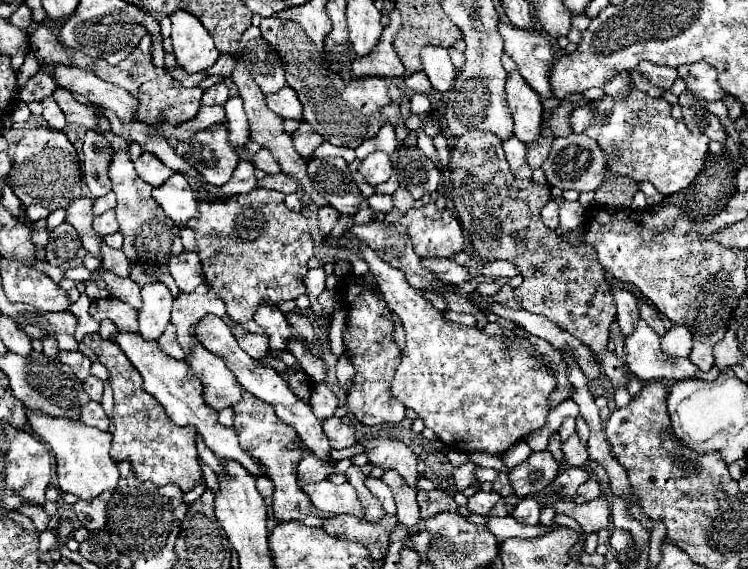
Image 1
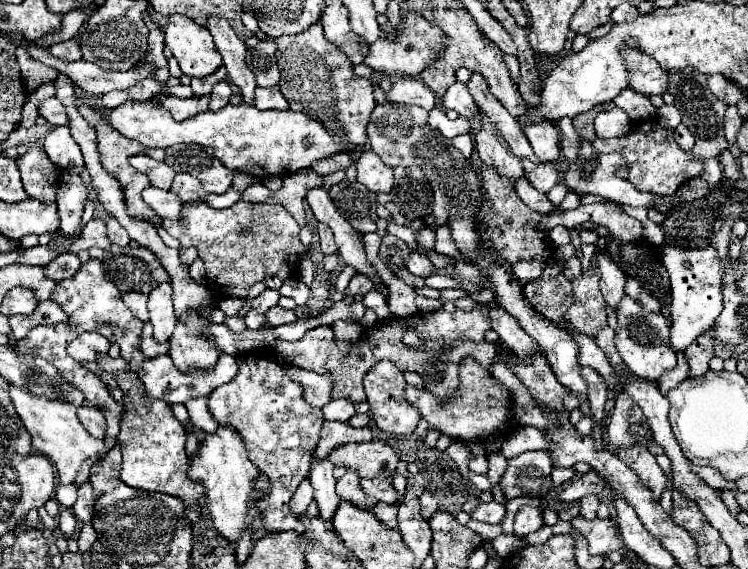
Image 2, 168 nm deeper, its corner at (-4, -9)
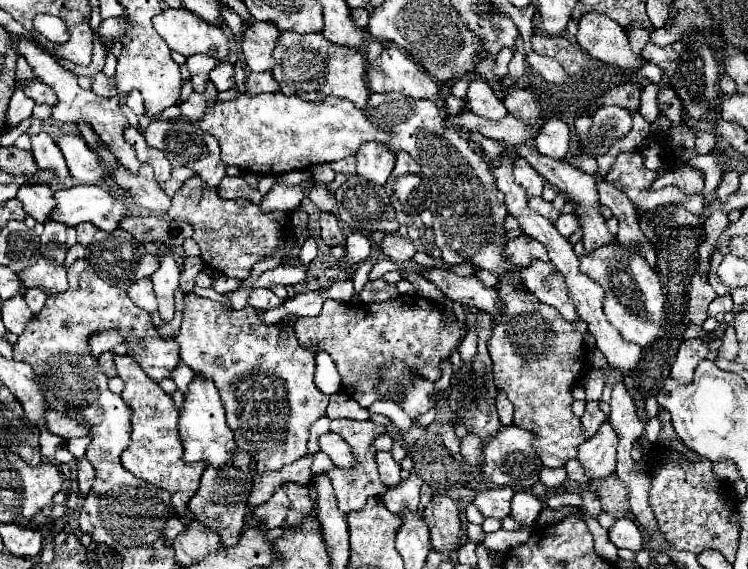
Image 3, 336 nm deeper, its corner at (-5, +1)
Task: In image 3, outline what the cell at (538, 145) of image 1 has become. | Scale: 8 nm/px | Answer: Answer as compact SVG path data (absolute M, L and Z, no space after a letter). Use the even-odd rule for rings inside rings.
M524 158L516 160L514 166L514 180L526 188L530 196L540 196L544 188L544 176L540 176Z

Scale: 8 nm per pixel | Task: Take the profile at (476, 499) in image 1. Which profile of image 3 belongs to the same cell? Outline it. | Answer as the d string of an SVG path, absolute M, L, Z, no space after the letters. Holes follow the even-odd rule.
M508 486L502 488L488 488L484 492L480 492L474 498L474 506L484 514L484 516L492 516L492 518L506 518L510 512L510 500L514 496L514 490Z

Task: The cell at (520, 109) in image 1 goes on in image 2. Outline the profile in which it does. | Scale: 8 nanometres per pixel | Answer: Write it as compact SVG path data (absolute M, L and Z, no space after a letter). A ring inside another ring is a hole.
M553 122L529 124L529 126L525 126L523 132L541 162L555 162L561 156L561 150L559 150L561 138L559 138L559 130Z

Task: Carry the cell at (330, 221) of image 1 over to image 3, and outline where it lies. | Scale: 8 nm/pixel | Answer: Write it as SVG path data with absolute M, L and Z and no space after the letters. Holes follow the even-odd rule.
M326 212L320 214L320 236L328 246L340 246L346 242L344 232L338 224L338 218L334 214L326 214Z

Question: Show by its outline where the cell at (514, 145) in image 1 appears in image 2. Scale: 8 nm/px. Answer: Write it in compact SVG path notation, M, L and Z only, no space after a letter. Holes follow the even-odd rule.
M519 178L519 182L517 182L517 196L519 196L531 210L539 212L541 216L551 214L551 210L555 208L555 206L547 200L545 194L539 194L539 192L527 182L527 178Z

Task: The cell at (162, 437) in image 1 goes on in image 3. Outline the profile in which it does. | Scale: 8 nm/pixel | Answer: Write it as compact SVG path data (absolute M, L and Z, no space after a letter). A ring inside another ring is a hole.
M130 354L114 356L114 364L118 370L118 376L124 380L122 398L132 408L132 442L122 452L122 466L132 472L134 476L156 484L162 490L168 490L170 494L182 494L186 496L186 502L196 494L198 482L206 469L205 462L186 463L182 460L182 440L178 434L178 410L174 406L174 400L162 392L162 388L152 382L140 364L132 360Z

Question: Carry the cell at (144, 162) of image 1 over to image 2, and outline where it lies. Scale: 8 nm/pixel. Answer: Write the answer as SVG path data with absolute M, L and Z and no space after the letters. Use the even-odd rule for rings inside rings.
M133 156L130 158L130 164L141 172L145 171L153 186L157 186L161 190L171 188L175 172L165 162L157 162L157 160L149 158L149 156Z

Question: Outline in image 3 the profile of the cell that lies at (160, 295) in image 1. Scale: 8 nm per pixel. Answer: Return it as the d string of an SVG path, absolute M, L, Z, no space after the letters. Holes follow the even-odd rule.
M160 256L160 268L150 276L154 282L154 294L158 298L158 312L162 322L174 316L174 290L178 288L180 268L172 256Z

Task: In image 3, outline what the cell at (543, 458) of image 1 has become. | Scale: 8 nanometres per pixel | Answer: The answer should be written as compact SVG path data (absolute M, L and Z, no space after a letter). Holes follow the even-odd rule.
M502 426L498 436L484 442L484 464L482 470L498 486L510 486L512 490L530 490L538 482L538 474L542 470L542 462L538 460L538 454L534 450L534 434L528 430L522 430L518 426Z

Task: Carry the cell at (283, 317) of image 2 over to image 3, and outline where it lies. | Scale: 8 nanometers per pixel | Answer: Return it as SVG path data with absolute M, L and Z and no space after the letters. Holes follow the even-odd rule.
M256 290L250 294L250 306L256 310L270 310L270 308L278 308L282 304L282 300L272 292L272 290Z

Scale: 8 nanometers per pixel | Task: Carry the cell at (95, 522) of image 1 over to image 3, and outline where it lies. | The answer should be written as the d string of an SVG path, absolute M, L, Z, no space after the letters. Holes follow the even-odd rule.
M86 458L78 460L78 482L80 482L80 494L86 496L94 482L94 468Z

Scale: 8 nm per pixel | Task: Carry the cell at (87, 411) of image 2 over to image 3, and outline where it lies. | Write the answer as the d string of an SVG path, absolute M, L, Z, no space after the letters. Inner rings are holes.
M48 410L46 412L46 428L52 434L58 434L58 436L62 436L66 440L88 434L86 424L80 424L78 420L70 418L66 412L58 412L58 410Z

